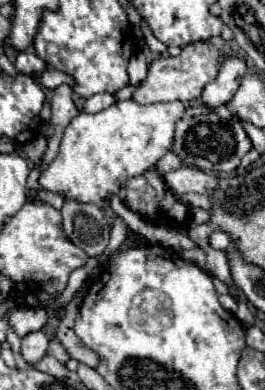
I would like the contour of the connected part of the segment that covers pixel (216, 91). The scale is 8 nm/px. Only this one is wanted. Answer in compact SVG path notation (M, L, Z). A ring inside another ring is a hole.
M225 57L225 61L221 63L219 75L215 81L211 81L203 93L201 93L201 103L209 109L221 107L225 103L229 103L235 95L235 91L239 89L239 79L249 73L245 61L235 59L235 57Z

